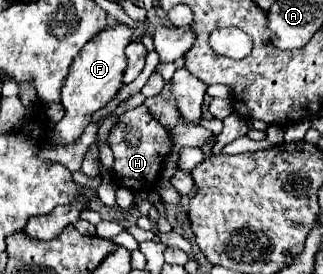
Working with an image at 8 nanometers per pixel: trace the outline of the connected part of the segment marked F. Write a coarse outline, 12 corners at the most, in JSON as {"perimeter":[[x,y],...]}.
{"perimeter":[[133,28],[87,42],[61,92],[67,114],[53,144],[75,142],[123,86]]}

